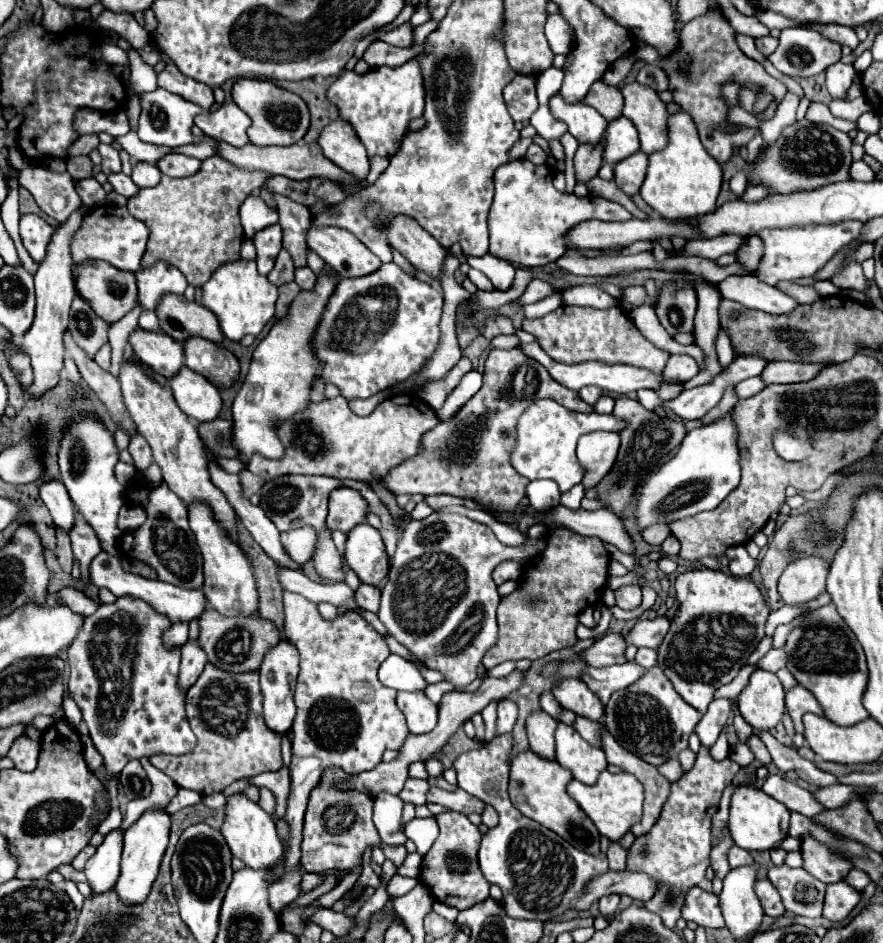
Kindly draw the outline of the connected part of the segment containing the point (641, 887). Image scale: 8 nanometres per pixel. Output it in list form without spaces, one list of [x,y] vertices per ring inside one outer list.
[[[606,872],[598,878],[594,878],[586,894],[572,904],[576,910],[586,910],[590,908],[592,902],[598,902],[606,894],[628,894],[636,900],[648,900],[656,892],[656,882],[648,878],[646,874],[636,874],[636,872]]]

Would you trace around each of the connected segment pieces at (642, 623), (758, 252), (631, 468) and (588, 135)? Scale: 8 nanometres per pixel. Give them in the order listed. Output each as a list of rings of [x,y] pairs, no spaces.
[[[658,616],[654,620],[638,620],[634,624],[634,628],[624,634],[624,642],[626,646],[634,644],[634,646],[648,646],[648,648],[658,648],[660,642],[664,640],[666,632],[668,632],[668,626],[670,622],[664,618],[664,616]]]
[[[750,236],[742,242],[740,250],[738,250],[738,262],[746,266],[746,272],[752,272],[758,268],[760,260],[764,254],[764,242],[760,236]]]
[[[620,396],[616,398],[616,406],[614,406],[614,414],[618,416],[618,420],[624,420],[628,424],[628,428],[624,428],[624,432],[620,434],[622,444],[620,444],[620,454],[616,458],[616,464],[612,468],[612,472],[608,472],[608,476],[604,476],[604,480],[600,480],[600,484],[596,484],[596,500],[600,500],[604,504],[604,508],[612,510],[616,516],[622,516],[626,506],[632,504],[640,476],[644,472],[644,478],[652,472],[652,466],[660,466],[668,454],[672,454],[674,448],[678,448],[686,436],[686,426],[682,420],[672,420],[672,418],[662,418],[656,412],[646,410],[638,400],[628,398],[628,396]]]
[[[560,92],[550,98],[550,112],[556,120],[568,124],[568,132],[582,144],[582,142],[598,142],[608,126],[608,120],[596,112],[596,108],[578,100],[576,104],[568,104]]]

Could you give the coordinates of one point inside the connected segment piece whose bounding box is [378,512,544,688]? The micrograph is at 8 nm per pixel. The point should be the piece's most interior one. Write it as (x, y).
(440, 601)

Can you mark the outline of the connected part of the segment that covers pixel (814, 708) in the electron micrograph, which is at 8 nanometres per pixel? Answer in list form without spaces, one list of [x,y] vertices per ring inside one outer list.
[[[796,686],[792,690],[786,692],[786,708],[794,720],[794,728],[798,734],[804,734],[804,726],[802,726],[802,716],[806,712],[812,714],[820,714],[824,716],[824,712],[820,710],[818,700],[812,696],[812,692],[808,692],[804,686]]]

